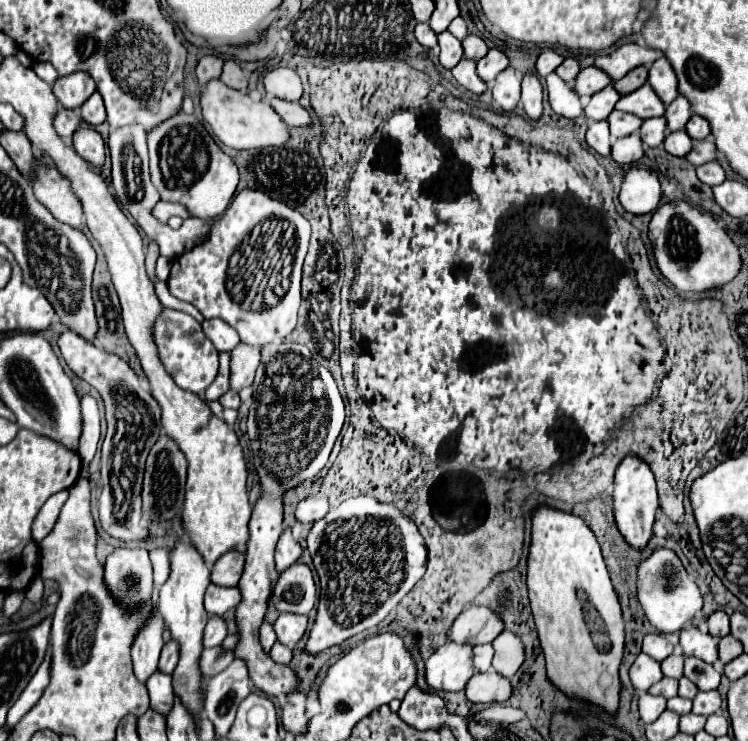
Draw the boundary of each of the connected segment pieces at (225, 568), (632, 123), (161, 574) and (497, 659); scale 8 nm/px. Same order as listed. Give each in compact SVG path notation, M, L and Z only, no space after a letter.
M236 550L224 554L224 558L220 558L220 562L216 562L212 568L212 582L218 586L238 586L244 570L244 560L246 556Z
M612 110L612 114L608 116L608 124L610 124L612 138L622 138L622 136L630 136L630 134L638 132L642 126L642 120L638 116Z
M164 546L150 550L150 560L154 566L154 592L152 592L152 604L154 606L158 604L158 592L170 574L170 552L172 550L168 550Z
M502 632L494 642L494 658L492 658L492 670L498 672L504 678L510 678L516 674L520 664L524 662L524 646L512 632Z

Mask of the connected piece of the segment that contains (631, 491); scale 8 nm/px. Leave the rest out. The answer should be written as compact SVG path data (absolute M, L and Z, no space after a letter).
M628 454L620 462L620 466L616 470L616 478L614 478L612 500L614 500L614 514L616 514L618 530L624 534L624 538L628 540L630 546L642 548L652 536L654 512L658 508L658 494L656 494L654 474L652 474L648 462L644 458L640 458L638 454Z

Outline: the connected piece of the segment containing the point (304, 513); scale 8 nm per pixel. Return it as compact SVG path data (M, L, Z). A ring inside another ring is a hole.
M312 496L312 498L298 502L296 520L302 522L302 524L310 524L310 522L324 518L326 512L328 512L328 500L320 498L320 496Z

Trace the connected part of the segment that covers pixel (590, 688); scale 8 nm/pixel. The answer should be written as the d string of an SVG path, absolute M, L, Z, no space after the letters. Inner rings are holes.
M540 504L532 512L532 540L528 554L528 594L546 656L548 678L568 696L578 696L616 712L620 700L618 666L624 650L624 622L618 596L612 588L600 544L590 526L576 514ZM582 588L604 620L608 648L598 648L584 622L576 590ZM602 676L602 678L600 678Z

